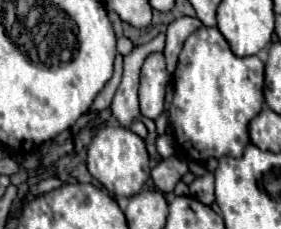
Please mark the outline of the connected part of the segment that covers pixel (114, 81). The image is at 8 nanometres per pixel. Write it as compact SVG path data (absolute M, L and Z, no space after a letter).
M117 54L114 60L114 72L112 78L106 84L105 88L97 95L90 107L92 112L101 112L110 107L113 96L121 82L123 74L123 56Z

